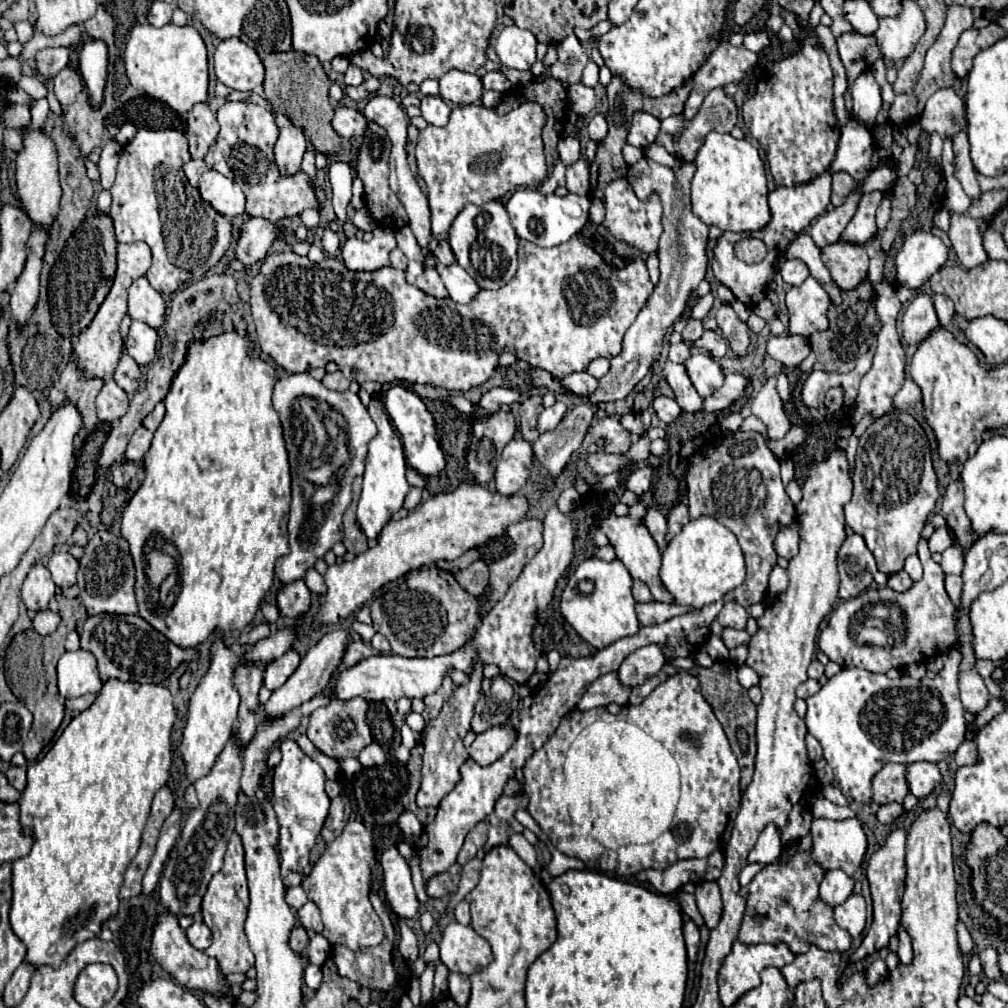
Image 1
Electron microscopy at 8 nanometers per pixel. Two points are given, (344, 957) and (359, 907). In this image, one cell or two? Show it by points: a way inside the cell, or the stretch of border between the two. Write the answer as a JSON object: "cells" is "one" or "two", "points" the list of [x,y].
{"cells":"two","points":[[333,945],[343,945],[351,948],[351,950],[363,952],[364,949],[378,946],[385,939],[384,924],[371,904],[370,893]]}

